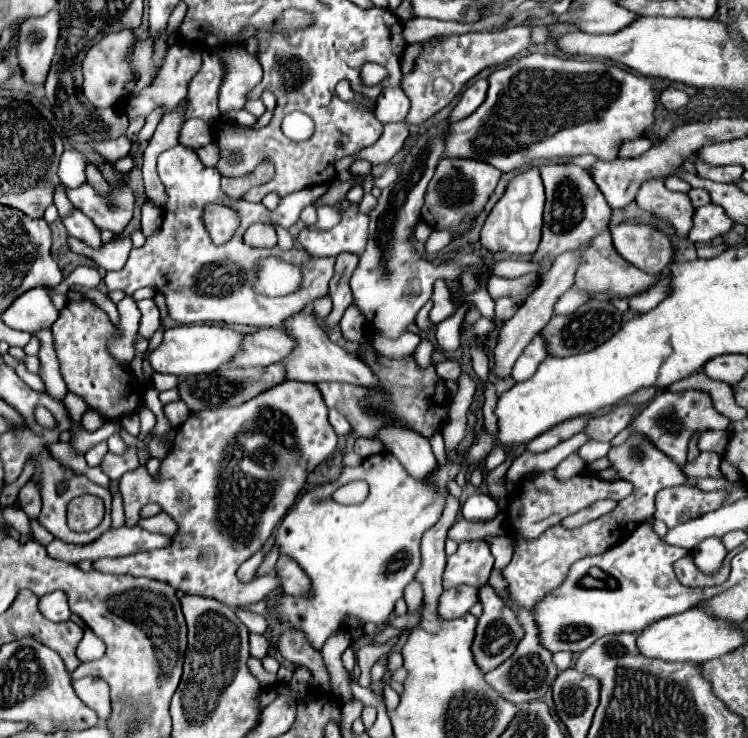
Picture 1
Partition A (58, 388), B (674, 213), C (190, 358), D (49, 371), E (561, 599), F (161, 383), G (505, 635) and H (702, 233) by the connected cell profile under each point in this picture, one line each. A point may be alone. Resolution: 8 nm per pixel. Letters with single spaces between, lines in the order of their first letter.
A D
B
C
E
F
G
H

